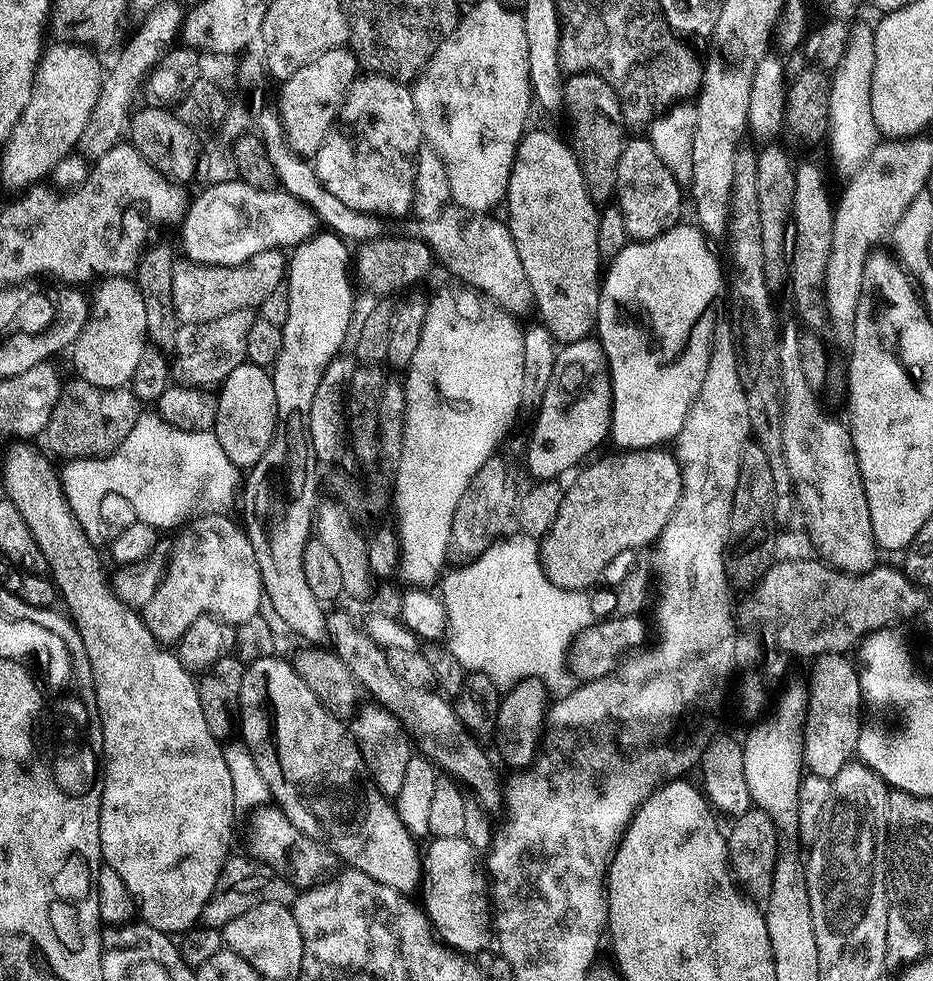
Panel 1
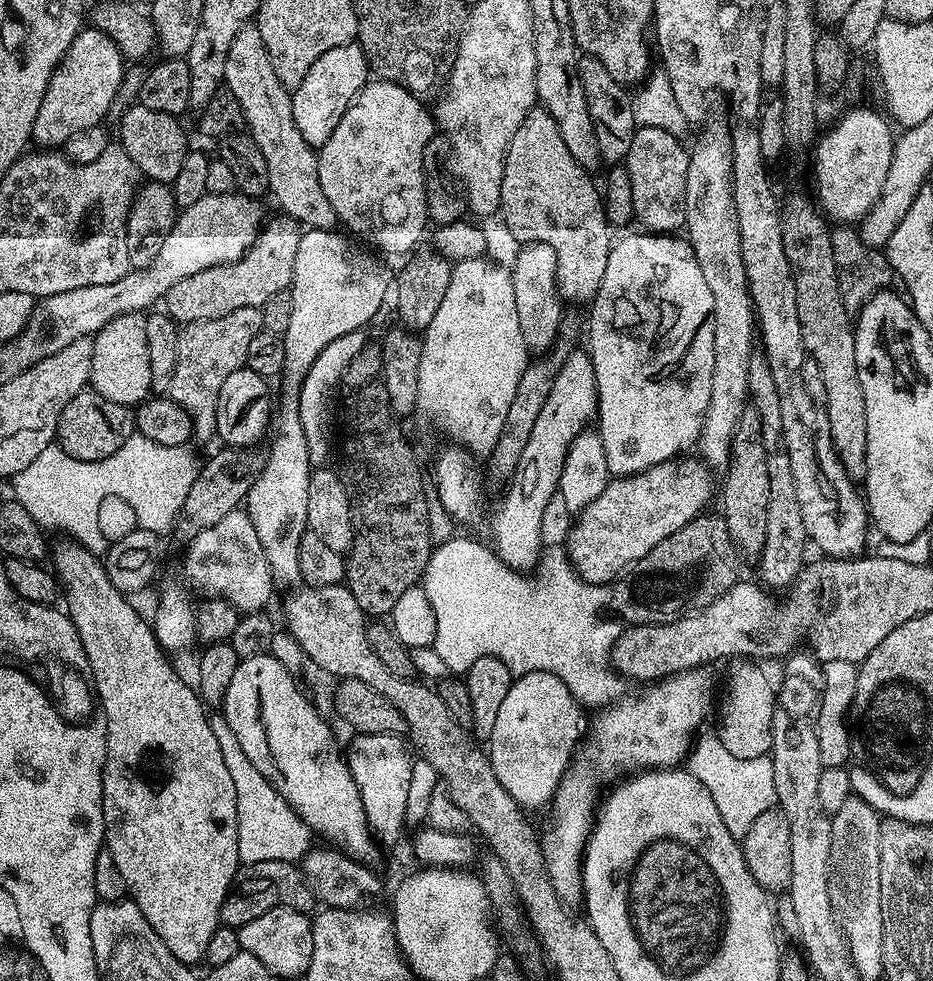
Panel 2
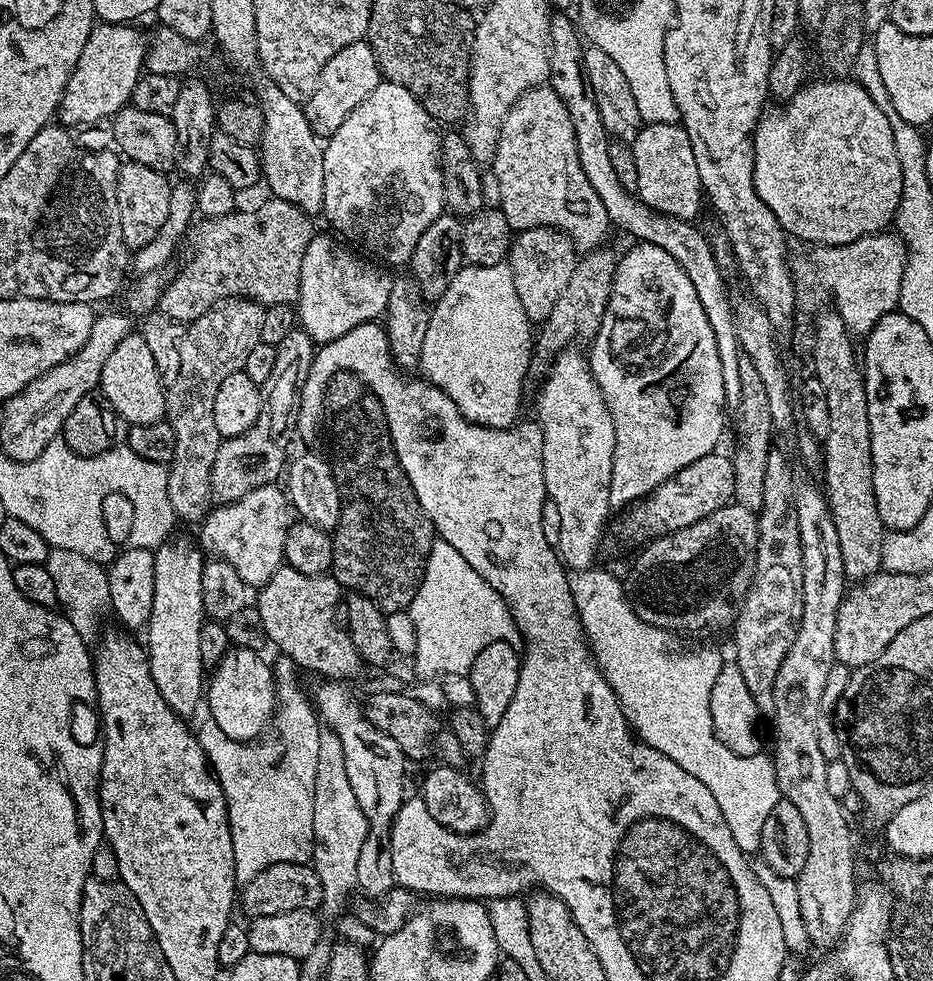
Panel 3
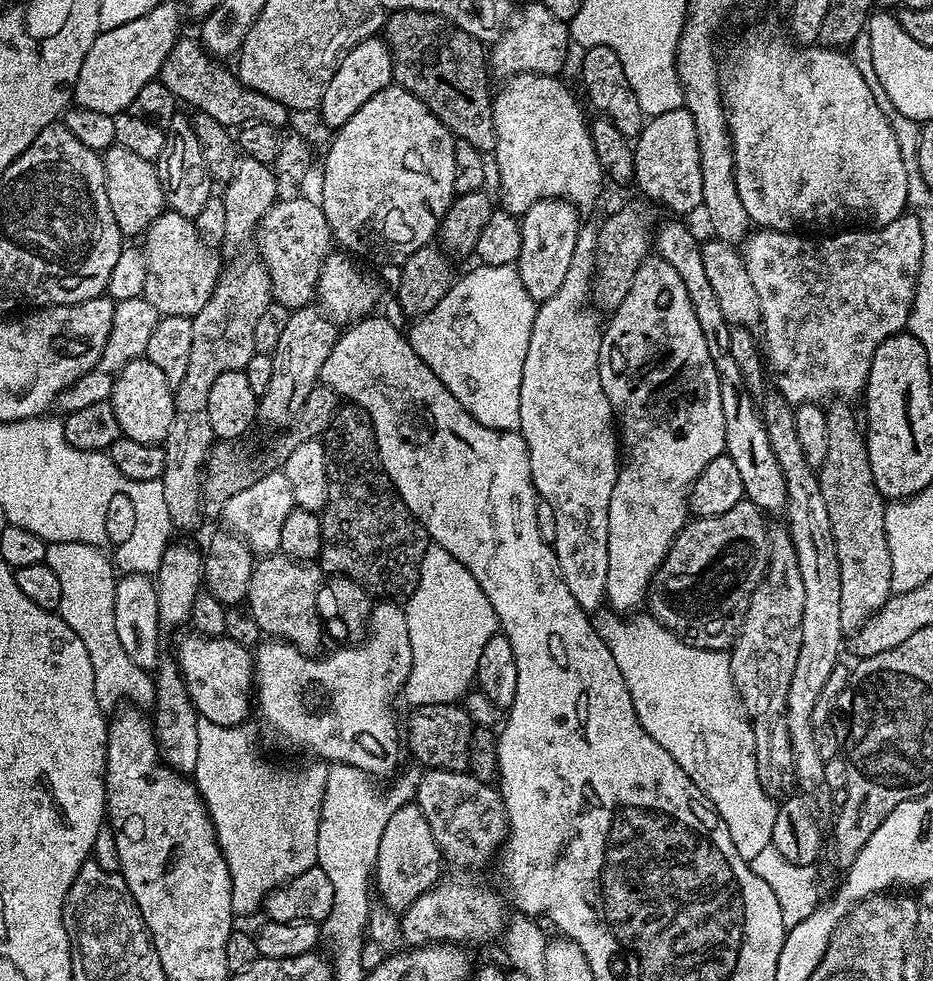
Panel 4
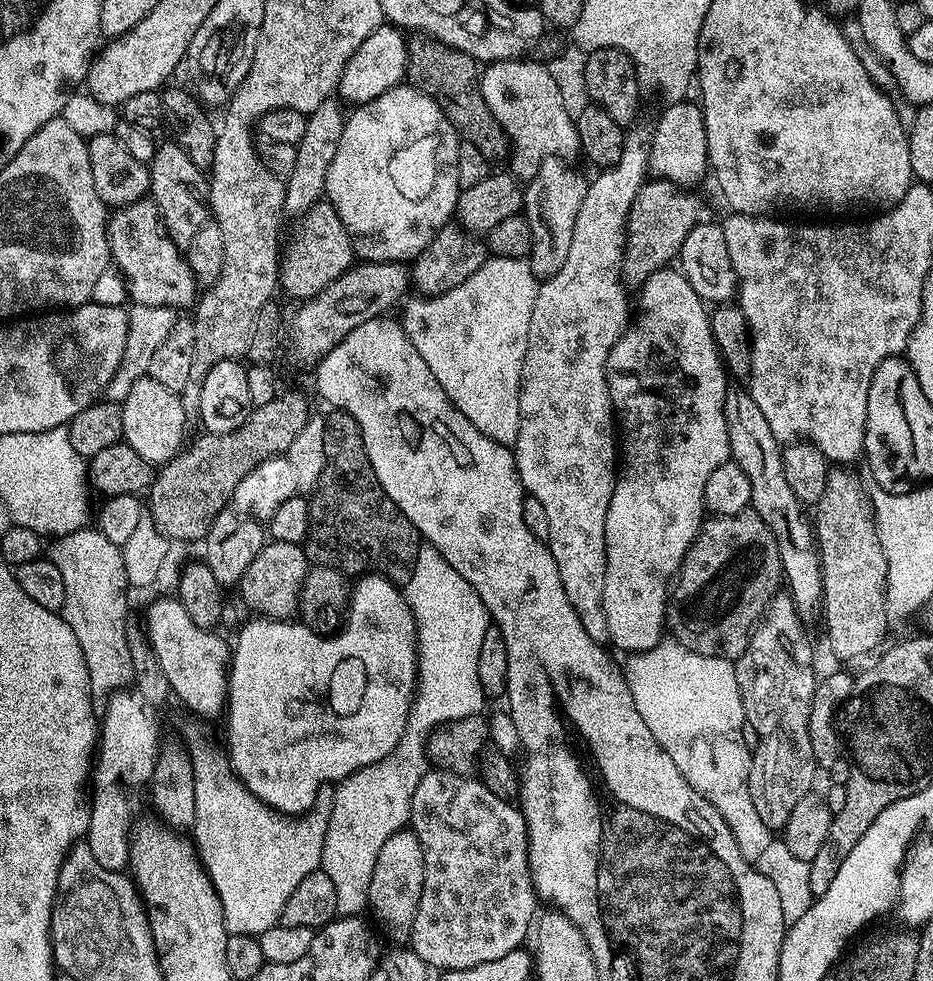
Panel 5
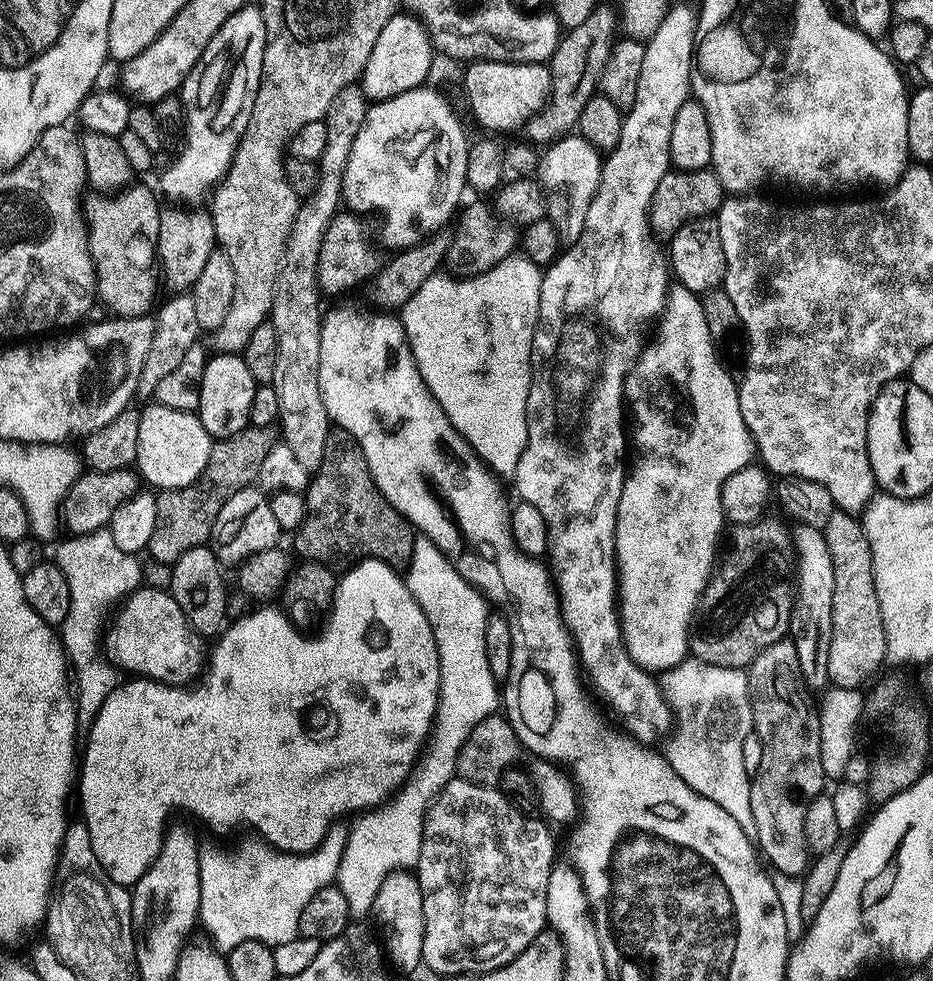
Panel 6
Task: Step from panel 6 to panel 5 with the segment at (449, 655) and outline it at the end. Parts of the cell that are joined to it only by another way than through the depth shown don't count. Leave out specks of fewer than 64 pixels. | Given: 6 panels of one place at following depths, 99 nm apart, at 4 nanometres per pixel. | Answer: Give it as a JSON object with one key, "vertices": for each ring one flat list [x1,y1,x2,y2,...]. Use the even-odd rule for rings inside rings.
{"vertices":[[421,546,418,550,412,576,403,585,402,591,412,611,412,617,416,619,416,690,398,746,394,746,394,750,386,758,359,768,335,785,332,813,320,862,322,871,330,878,330,882,334,882,336,914,340,918,360,916,368,908,368,891,370,878,374,874,374,862,378,862,378,854,384,851,386,838,401,831,409,823,414,790,418,790,418,782,422,782,424,773,429,771,430,761,426,755,426,745,433,728,485,711,483,708,486,697,478,682,478,654,482,647,482,638,486,638,486,630,490,627,490,617,482,598,472,589,470,582,466,582,466,578,458,574,458,570,446,563,440,551,431,546]]}

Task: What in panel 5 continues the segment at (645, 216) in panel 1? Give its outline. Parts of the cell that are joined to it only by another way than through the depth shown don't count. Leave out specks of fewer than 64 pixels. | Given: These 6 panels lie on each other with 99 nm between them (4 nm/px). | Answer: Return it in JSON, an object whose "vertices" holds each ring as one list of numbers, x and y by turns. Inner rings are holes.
{"vertices":[[672,102,665,107,668,109,656,120,656,129,652,132,652,144,647,145,651,175,681,186,696,184,710,172,704,109,699,103,688,103]]}

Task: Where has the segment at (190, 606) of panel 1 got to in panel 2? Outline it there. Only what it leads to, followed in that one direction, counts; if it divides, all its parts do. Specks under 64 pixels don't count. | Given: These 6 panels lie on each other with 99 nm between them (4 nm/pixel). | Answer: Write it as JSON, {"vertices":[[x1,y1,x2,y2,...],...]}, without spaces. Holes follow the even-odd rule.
{"vertices":[[237,510,226,514,226,518,214,522,214,526,204,528,202,534,198,534,193,538,191,544,187,545,184,556,184,576,193,588,204,592,205,597,219,598,228,600,235,608,240,609,241,613,259,612,267,609,269,606,268,599,272,596,274,585,272,575,270,574,270,566,266,562,266,554,262,550,262,542,258,542,258,530,254,530,254,522,248,516,247,511]]}

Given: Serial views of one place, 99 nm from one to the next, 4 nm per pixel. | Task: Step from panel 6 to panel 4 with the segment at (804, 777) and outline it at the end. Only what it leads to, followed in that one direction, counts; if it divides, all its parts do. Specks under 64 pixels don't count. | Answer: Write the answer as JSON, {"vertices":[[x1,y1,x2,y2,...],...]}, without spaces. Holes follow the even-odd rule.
{"vertices":[[769,527,768,542,768,568,764,580,749,598,744,621,741,623,735,643,730,648,730,670,736,683,736,695,740,697,740,703,752,725,758,782,768,796,784,798,797,787,790,730,786,730,786,692,790,690,790,678,794,678,794,662,798,662,798,646,802,646,802,605,806,603,806,589,802,587,802,570,798,570,798,554,794,550,794,542,787,527]]}

